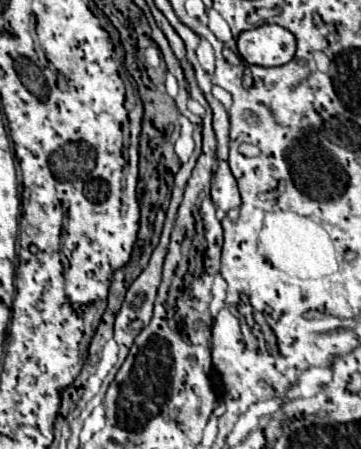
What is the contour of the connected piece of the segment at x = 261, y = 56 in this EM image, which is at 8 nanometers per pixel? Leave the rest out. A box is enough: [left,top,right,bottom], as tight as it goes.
[237,25,296,67]

